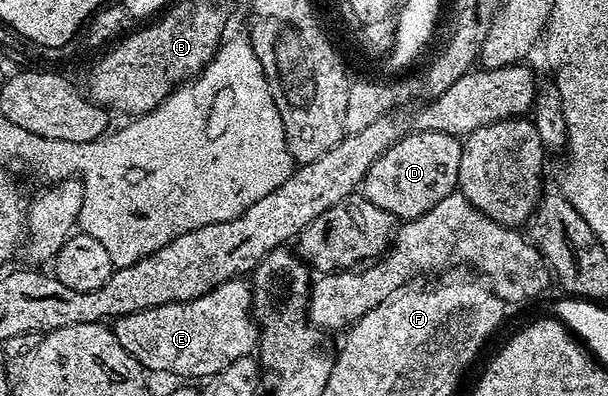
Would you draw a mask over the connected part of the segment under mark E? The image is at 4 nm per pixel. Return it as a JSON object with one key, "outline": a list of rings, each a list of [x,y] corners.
{"outline":[[[237,278],[224,282],[206,294],[188,301],[156,305],[113,321],[114,336],[142,364],[147,373],[171,372],[174,376],[215,376],[220,370],[232,366],[240,358],[251,355],[257,349],[260,329],[252,311],[252,288],[245,279]]]}

